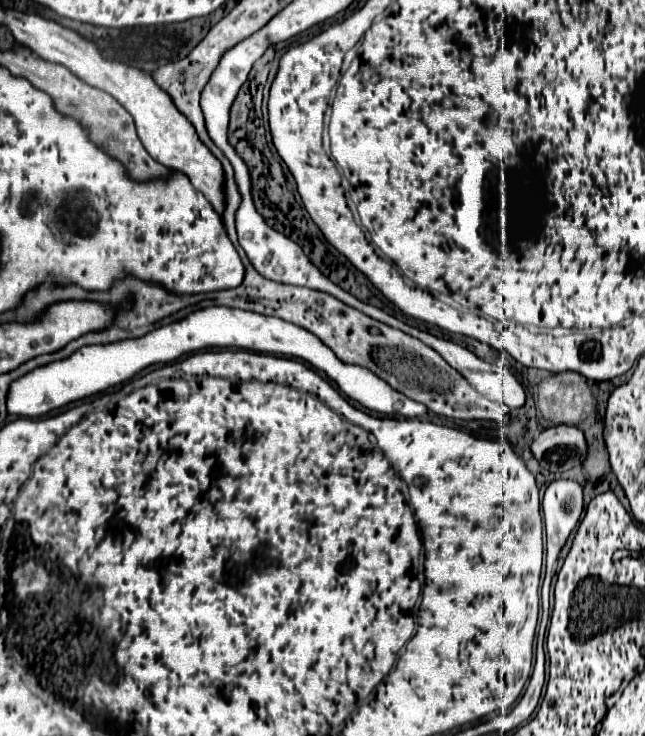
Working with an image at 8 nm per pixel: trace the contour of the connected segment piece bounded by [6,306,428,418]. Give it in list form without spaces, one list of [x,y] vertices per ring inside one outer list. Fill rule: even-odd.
[[[212,306],[212,308],[196,310],[184,320],[152,330],[140,338],[128,338],[112,344],[92,344],[92,346],[78,348],[72,356],[64,360],[50,362],[46,366],[40,366],[20,376],[16,382],[10,384],[10,390],[8,390],[8,400],[6,400],[8,414],[26,416],[26,418],[44,416],[70,402],[94,396],[110,386],[126,382],[132,376],[136,376],[140,370],[152,364],[170,364],[184,354],[198,352],[204,348],[240,348],[250,352],[302,358],[316,370],[324,372],[330,380],[334,380],[348,398],[356,400],[368,410],[374,410],[382,416],[402,416],[402,418],[424,418],[428,412],[424,404],[410,400],[404,394],[398,394],[376,374],[370,374],[370,370],[362,370],[360,366],[350,366],[340,362],[326,344],[322,344],[314,334],[310,334],[308,330],[296,324],[290,324],[274,316],[262,316],[258,312],[246,312],[240,308]]]

